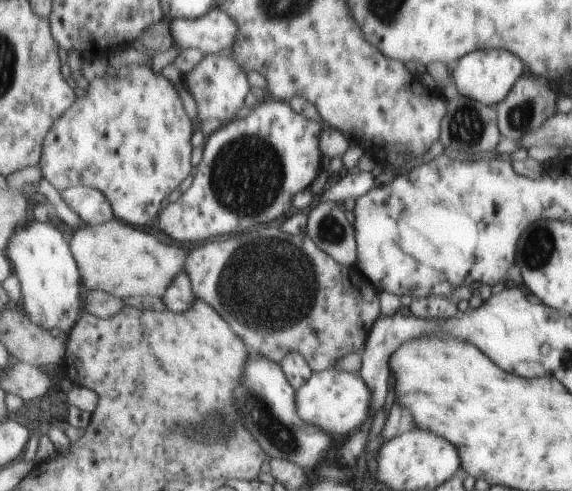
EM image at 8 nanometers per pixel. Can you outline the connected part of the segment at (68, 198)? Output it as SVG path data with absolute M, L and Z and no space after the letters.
M79 184L59 194L86 224L99 226L116 218L112 204L100 190Z

